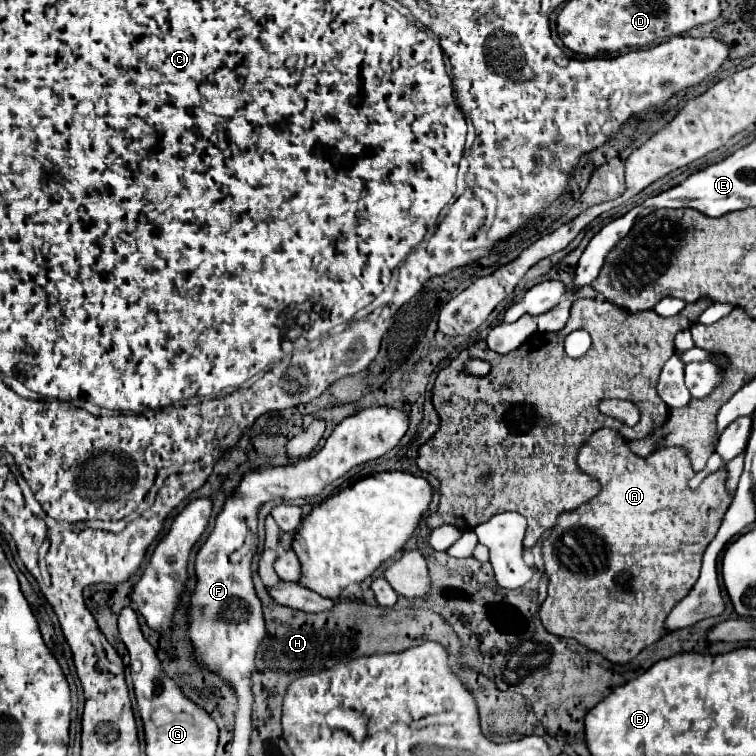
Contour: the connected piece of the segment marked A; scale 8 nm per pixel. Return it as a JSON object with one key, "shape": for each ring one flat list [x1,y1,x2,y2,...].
{"shape":[[602,428,586,440,578,454,578,466,600,480,602,492,580,508,562,514,544,540,548,596,540,608,540,622,550,634,576,638,582,646,600,652,610,662,628,664,668,632,664,626,666,616,696,584,702,554,710,542,706,536,716,534,724,512,732,504,732,494,726,488,728,470,712,472,692,490,688,482,696,472,690,468,684,448,656,448,650,456,642,458,612,428]]}

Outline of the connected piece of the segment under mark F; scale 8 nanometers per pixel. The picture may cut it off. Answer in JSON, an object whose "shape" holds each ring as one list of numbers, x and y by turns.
{"shape":[[394,406,364,408,364,410,356,412,354,416,344,418,334,428,320,452,316,452,314,456,308,456,296,464,290,464,290,466,262,466,262,468,248,472,242,478,236,492,226,500,222,512,216,518,214,530,210,532,206,544,198,550,198,556,196,556,198,584,196,584,196,592,190,600,190,604,192,604,190,606,190,640,196,648,196,658,200,662,204,662,210,670,218,672,224,680,228,680,234,686,236,694,238,694,238,672,254,672,256,652,266,636,266,620,262,616,262,602,258,600,258,594,256,594,254,582,252,582,252,560,254,560,254,554,258,548,258,518,256,518,258,506,262,506,270,500,288,502,288,500,312,498,316,494,320,494,328,484,332,484,334,480,344,476,350,468,370,462,370,460,376,460,376,458,384,456,386,452,390,452,402,440,402,436,408,432,408,428,410,428,410,418,400,408,394,408]]}

